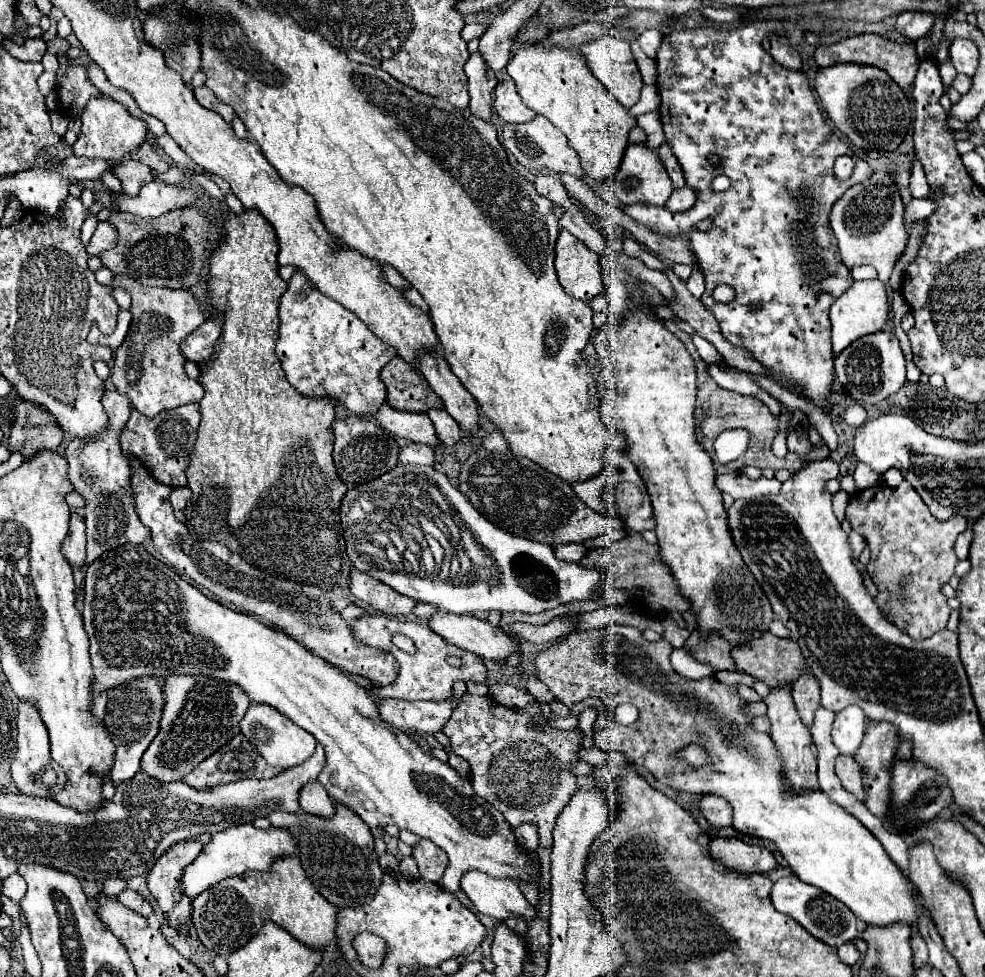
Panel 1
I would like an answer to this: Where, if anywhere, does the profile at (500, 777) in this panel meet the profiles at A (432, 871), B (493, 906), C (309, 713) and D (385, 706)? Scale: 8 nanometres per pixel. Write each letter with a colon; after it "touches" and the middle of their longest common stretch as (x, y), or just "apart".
A: apart
B: apart
C: touches (490, 804)
D: touches (449, 715)

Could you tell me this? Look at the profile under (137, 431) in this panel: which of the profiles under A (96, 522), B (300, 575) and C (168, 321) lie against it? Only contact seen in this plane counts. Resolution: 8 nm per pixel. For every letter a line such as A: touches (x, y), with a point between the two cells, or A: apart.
A: touches (121, 433)
B: touches (195, 444)
C: touches (162, 410)

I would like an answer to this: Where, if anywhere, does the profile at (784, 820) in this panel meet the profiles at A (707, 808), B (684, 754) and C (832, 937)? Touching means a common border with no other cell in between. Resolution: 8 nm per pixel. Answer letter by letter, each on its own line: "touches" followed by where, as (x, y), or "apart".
A: touches (727, 800)
B: touches (688, 764)
C: touches (826, 892)

